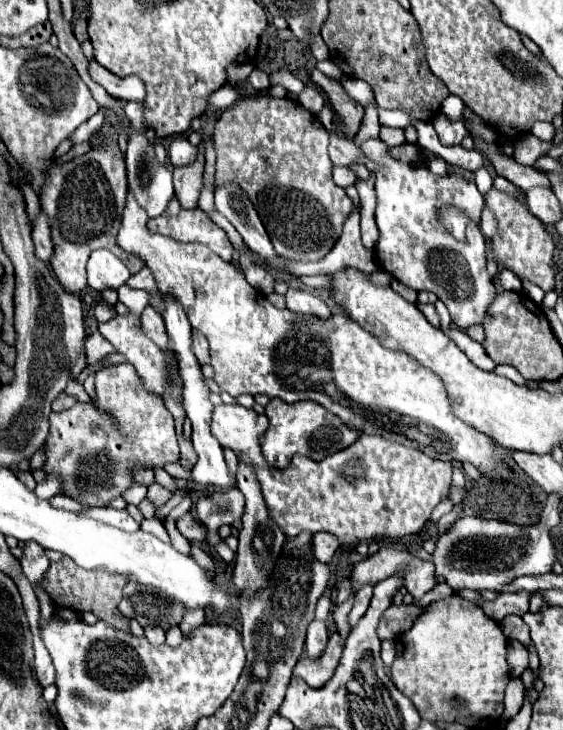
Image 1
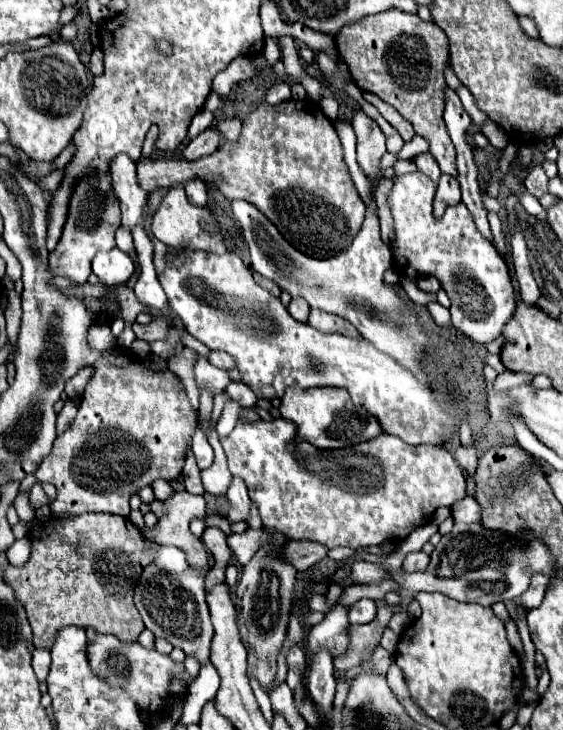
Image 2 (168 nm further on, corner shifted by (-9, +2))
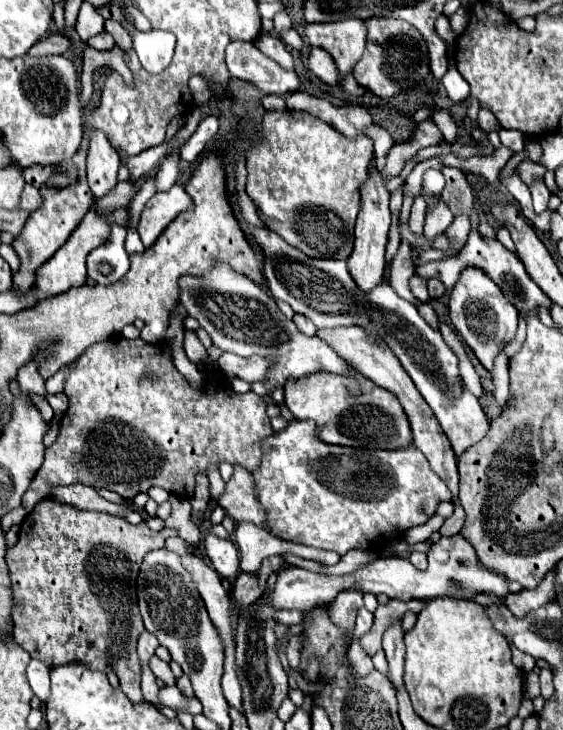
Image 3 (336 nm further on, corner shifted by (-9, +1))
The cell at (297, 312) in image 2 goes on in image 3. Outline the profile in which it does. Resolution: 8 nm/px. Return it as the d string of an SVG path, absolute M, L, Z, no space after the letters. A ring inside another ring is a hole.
M296 314L294 316L294 324L298 326L298 330L302 332L302 334L306 334L306 336L316 336L316 326L306 318L306 316L300 316L300 314Z

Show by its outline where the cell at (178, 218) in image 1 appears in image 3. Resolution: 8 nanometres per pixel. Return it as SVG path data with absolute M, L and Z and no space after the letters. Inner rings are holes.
M174 184L166 192L156 192L148 206L144 206L142 216L138 220L138 234L142 238L142 244L150 248L156 238L162 234L162 230L184 210L190 210L192 202L186 190L178 184Z

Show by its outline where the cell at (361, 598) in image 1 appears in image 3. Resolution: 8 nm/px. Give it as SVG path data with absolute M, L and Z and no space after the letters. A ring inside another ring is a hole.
M360 608L356 616L356 624L354 624L354 638L360 638L362 634L366 634L370 626L372 626L372 614L366 608Z

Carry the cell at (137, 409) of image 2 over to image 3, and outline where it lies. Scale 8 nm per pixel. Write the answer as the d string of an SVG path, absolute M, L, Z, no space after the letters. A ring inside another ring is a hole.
M122 336L110 338L90 346L74 364L68 366L64 380L64 394L68 396L68 410L60 422L56 442L46 448L46 462L38 468L34 482L24 494L22 506L30 512L36 502L48 498L56 486L82 482L94 488L108 488L124 498L134 498L152 486L160 486L174 496L190 498L196 486L196 474L206 474L210 466L220 462L238 464L248 472L258 470L258 442L274 430L266 414L266 402L254 392L236 394L230 390L224 372L204 372L204 382L196 390L174 366L170 344L158 346L142 338L126 340Z

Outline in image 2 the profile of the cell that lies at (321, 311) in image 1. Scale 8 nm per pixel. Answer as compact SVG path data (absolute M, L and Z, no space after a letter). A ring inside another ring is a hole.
M310 309L308 323L324 333L344 333L350 337L358 337L358 331L354 329L354 325L350 325L350 321L334 313L322 313L322 309Z

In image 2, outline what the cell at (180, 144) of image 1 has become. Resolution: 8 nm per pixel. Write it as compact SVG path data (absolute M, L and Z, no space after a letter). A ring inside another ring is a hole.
M210 127L210 129L202 131L198 137L190 139L188 145L184 147L182 155L184 155L186 161L196 161L196 157L202 159L202 157L214 153L218 149L218 143L220 143L220 133L214 127Z

